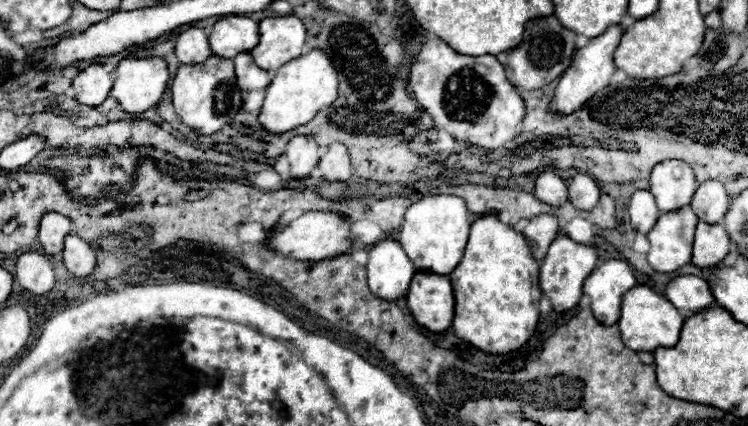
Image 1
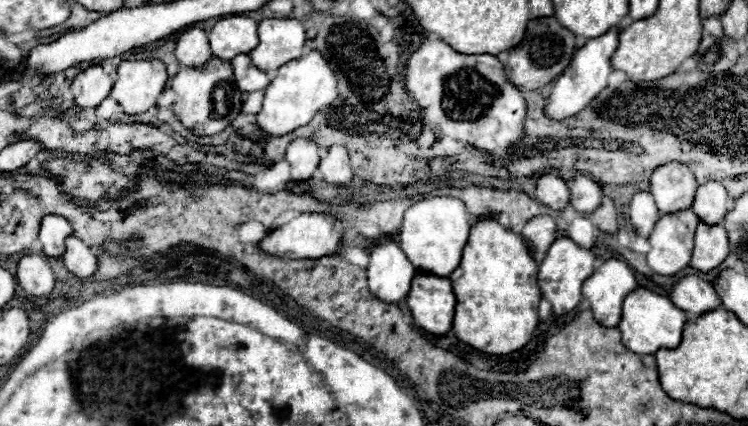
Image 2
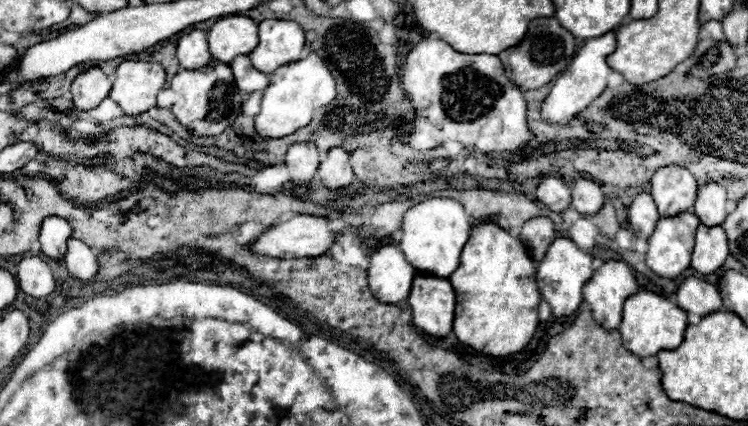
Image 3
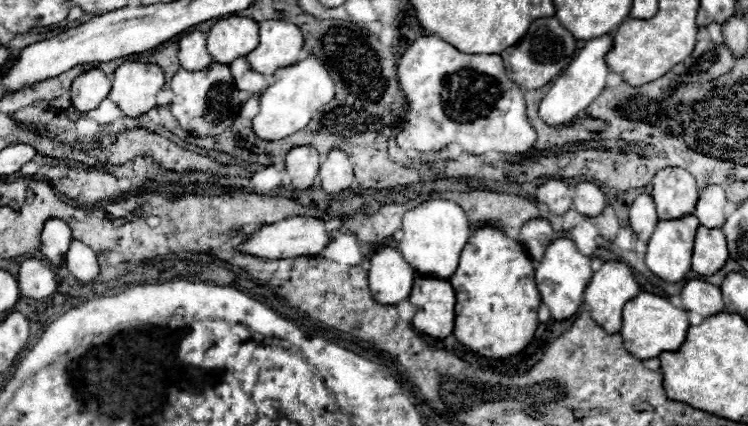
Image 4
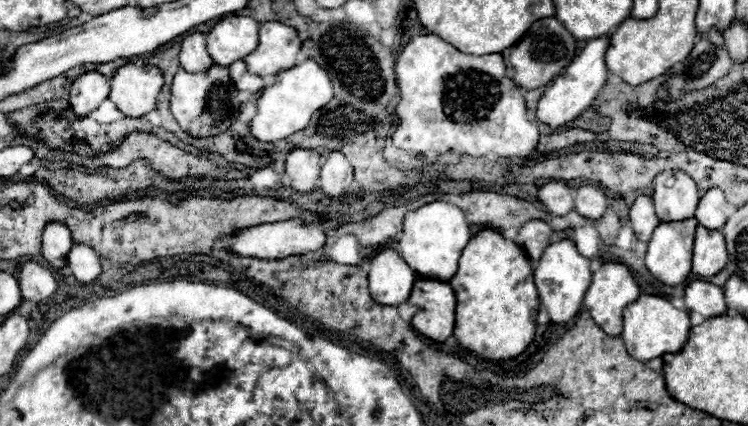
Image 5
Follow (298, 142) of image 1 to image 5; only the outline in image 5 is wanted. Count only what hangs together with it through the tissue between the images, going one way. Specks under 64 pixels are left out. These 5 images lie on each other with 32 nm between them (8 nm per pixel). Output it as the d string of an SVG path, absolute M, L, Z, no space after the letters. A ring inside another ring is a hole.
M294 150L286 158L286 176L290 178L290 186L300 192L312 192L318 184L320 176L320 156L314 150Z

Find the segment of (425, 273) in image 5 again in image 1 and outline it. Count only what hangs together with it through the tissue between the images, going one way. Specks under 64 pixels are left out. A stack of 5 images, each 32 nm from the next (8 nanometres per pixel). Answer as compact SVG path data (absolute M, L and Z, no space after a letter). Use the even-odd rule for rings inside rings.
M428 196L406 210L398 242L402 250L406 250L406 256L416 266L416 270L438 272L440 276L448 276L448 272L452 272L462 260L468 242L468 232L470 232L470 220L466 202L462 198Z

